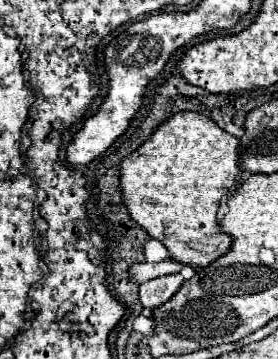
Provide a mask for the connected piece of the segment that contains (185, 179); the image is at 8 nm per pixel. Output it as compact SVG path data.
M184 110L164 120L150 138L142 142L134 152L120 160L120 192L122 206L128 210L132 220L142 226L148 236L160 240L170 256L182 264L202 268L214 262L218 256L228 252L230 238L218 228L218 202L236 186L238 168L238 138L224 132L214 120L200 112Z

